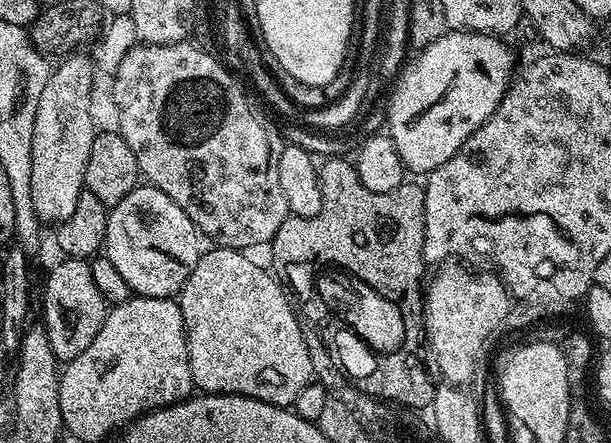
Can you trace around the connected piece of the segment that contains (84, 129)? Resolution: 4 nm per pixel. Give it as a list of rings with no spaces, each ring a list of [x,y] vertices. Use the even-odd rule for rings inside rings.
[[[70,54],[50,73],[47,86],[40,95],[39,106],[36,109],[35,129],[32,130],[32,206],[43,225],[57,225],[66,220],[76,210],[76,198],[86,187],[86,167],[88,154],[92,154],[92,142],[95,131],[92,126],[91,111],[89,109],[89,96],[96,85],[95,61],[88,55]]]

